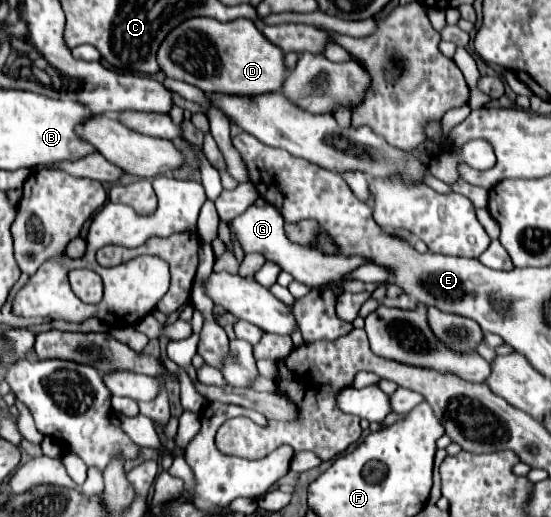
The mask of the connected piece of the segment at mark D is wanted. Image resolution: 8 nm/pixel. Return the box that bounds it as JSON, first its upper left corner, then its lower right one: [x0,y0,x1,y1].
[158,17,286,95]

